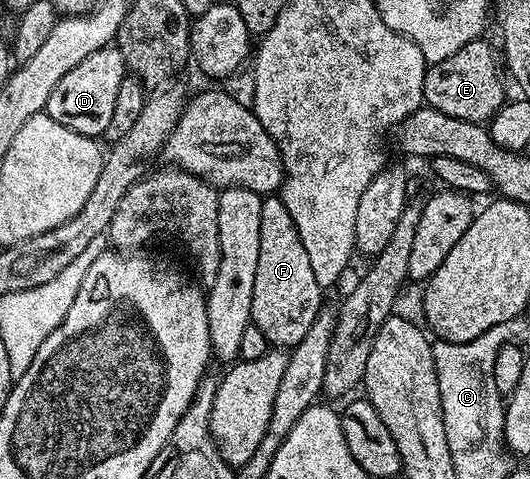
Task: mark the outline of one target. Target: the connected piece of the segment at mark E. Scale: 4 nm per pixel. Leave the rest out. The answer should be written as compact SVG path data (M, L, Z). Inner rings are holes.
M478 40L459 48L455 56L447 56L447 60L434 62L426 69L423 80L424 105L456 120L485 124L497 115L507 101L504 81L503 62L498 51L496 54L485 40Z

